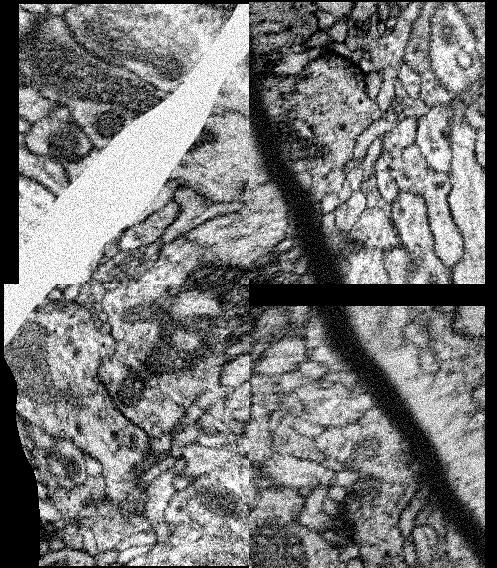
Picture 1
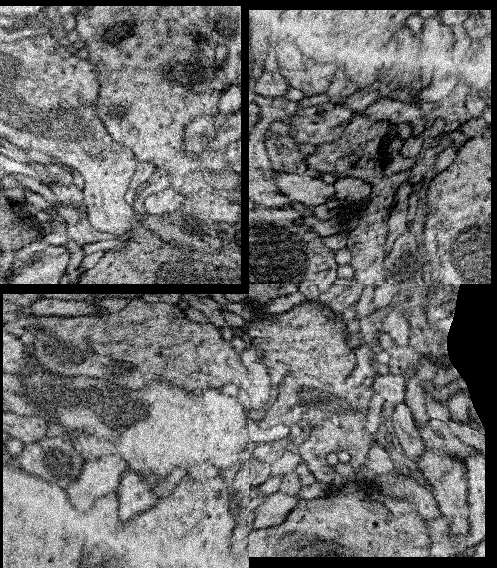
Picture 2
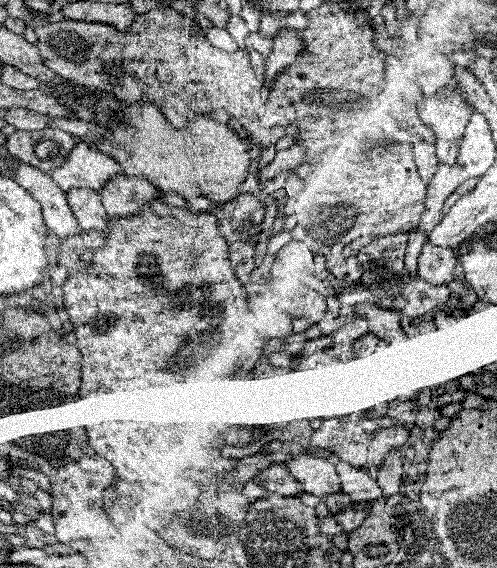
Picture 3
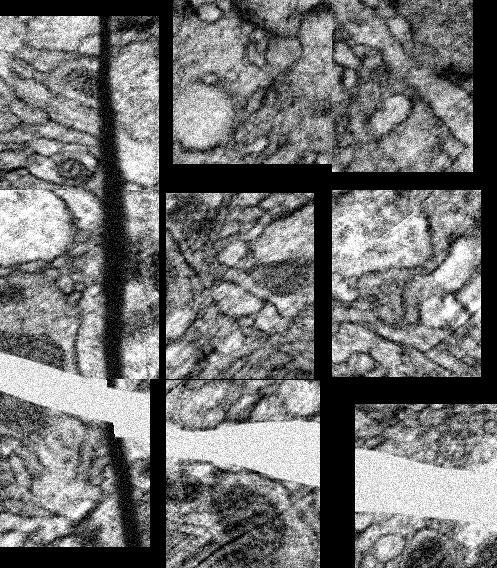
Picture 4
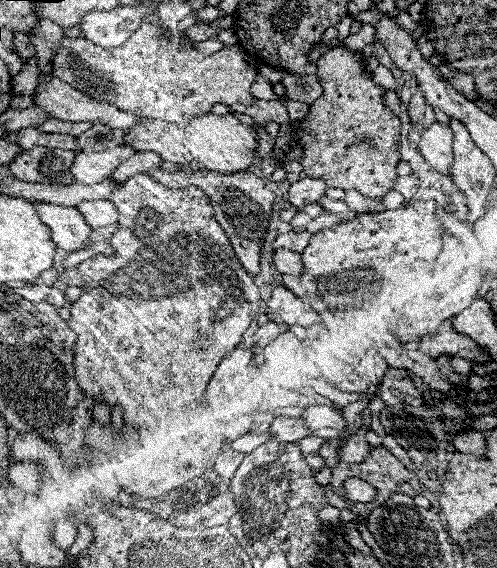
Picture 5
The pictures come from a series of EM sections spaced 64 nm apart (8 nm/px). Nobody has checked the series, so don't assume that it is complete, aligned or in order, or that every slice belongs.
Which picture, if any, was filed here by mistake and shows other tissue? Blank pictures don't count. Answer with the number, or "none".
none

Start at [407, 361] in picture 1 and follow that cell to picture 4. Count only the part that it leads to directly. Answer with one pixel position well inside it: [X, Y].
[445, 312]

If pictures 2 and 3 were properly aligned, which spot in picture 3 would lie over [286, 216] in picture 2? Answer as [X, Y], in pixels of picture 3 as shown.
[283, 501]

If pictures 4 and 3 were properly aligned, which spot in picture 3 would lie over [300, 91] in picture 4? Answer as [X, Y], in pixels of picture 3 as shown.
[313, 84]

